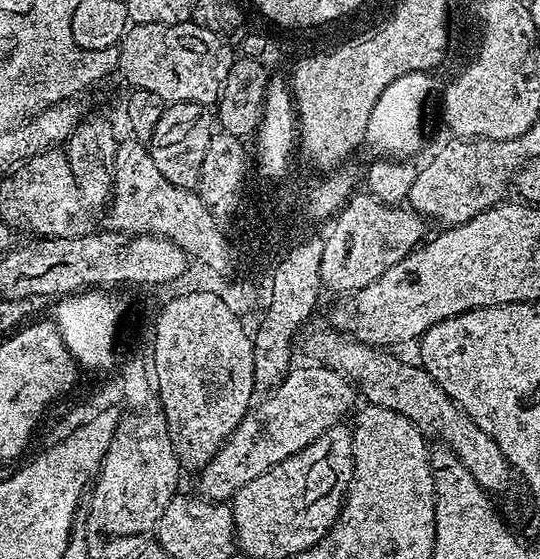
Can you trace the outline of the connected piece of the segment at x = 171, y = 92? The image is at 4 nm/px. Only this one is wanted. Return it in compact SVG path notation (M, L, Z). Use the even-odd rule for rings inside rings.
M192 20L179 24L138 22L126 29L119 45L119 74L130 82L132 89L155 92L166 104L216 103L235 61L235 54L229 51L230 43L224 37L197 26Z

